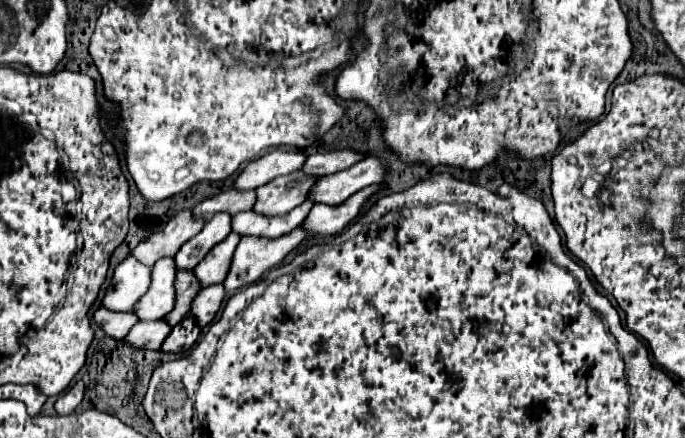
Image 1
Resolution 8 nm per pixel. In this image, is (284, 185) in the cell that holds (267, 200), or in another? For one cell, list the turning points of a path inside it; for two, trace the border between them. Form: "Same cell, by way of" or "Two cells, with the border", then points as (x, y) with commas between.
Same cell, by way of (268, 201)

